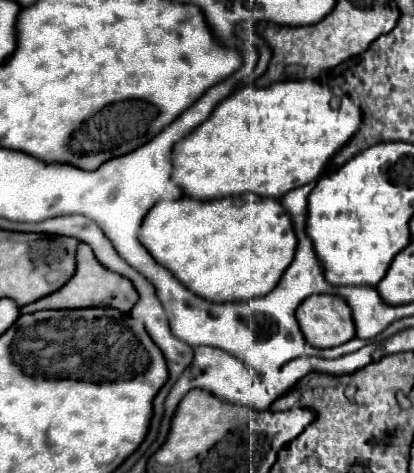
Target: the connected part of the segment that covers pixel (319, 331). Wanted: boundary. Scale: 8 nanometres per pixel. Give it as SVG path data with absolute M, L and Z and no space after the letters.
M340 296L306 298L296 310L296 320L304 340L314 348L334 348L354 338L352 314Z

